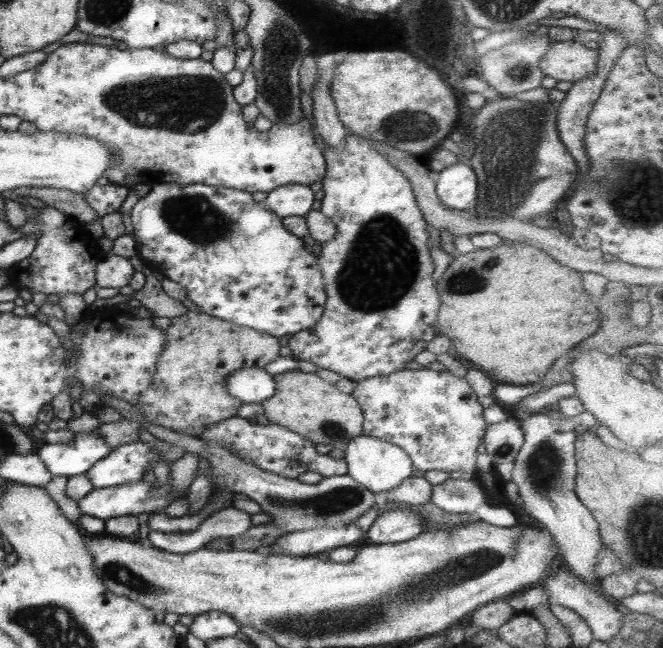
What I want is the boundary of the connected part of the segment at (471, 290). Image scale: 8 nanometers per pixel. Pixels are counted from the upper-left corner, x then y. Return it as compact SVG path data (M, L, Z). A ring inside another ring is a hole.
M512 242L509 246L501 245L489 250L477 250L461 256L455 254L447 268L437 278L437 290L440 305L436 314L434 327L438 330L439 335L445 335L451 342L451 346L459 356L463 356L467 362L473 362L477 368L481 368L491 380L495 382L505 382L511 385L526 385L537 383L538 380L545 374L545 370L549 370L549 366L555 362L555 358L563 356L571 346L576 347L580 340L589 338L597 328L599 328L599 311L594 303L589 299L585 300L585 291L581 288L581 274L577 276L577 271L558 264L543 252L537 250L525 242Z

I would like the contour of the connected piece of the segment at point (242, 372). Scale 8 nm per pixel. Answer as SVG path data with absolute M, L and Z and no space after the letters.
M243 367L224 376L224 389L241 404L260 403L274 393L274 380L264 368Z

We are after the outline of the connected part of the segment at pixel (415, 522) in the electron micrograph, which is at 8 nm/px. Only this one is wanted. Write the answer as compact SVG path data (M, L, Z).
M413 509L386 510L379 513L365 531L371 544L395 544L415 538L424 530L424 518Z

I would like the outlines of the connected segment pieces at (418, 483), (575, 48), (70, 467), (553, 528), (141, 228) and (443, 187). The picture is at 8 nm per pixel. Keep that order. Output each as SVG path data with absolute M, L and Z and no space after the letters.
M410 476L398 485L393 490L385 492L385 498L388 502L412 506L423 506L430 502L433 486L423 477Z
M573 40L555 41L541 57L540 67L557 81L574 83L594 71L597 59L595 49L587 49Z
M95 428L82 433L75 432L69 442L57 445L37 443L33 452L45 465L52 478L55 478L85 474L90 466L94 466L94 462L101 460L110 450Z
M541 412L523 415L518 421L523 433L523 444L512 460L514 465L510 471L510 481L517 487L523 510L536 520L539 528L545 530L554 540L554 544L557 544L562 565L594 593L600 595L599 580L592 568L603 544L595 519L574 493L574 440L577 433L573 427L581 422L581 416L551 419L547 413Z
M167 182L150 187L149 192L138 199L131 207L130 212L131 226L139 259L150 271L154 271L161 277L183 286L187 299L196 304L201 312L223 321L234 321L236 325L259 330L275 338L279 338L283 334L293 334L305 330L319 320L324 309L326 295L323 291L323 280L319 274L316 257L305 250L305 244L301 239L285 230L277 216L273 215L263 202L253 200L250 193L225 186L207 186L201 183L181 185L177 182Z
M457 162L436 175L437 198L452 210L473 210L476 207L477 178L467 165Z

